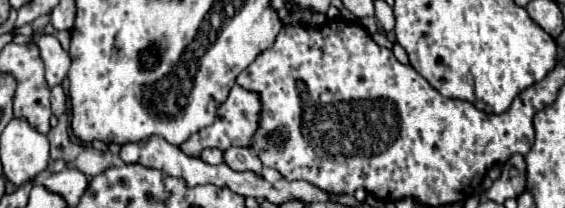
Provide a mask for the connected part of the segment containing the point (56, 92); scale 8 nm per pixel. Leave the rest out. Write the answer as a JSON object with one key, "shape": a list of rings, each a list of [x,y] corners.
{"shape":[[[53,87],[51,89],[51,111],[53,111],[53,115],[59,117],[59,115],[65,113],[65,109],[67,109],[67,105],[65,105],[63,89],[61,87]]]}

